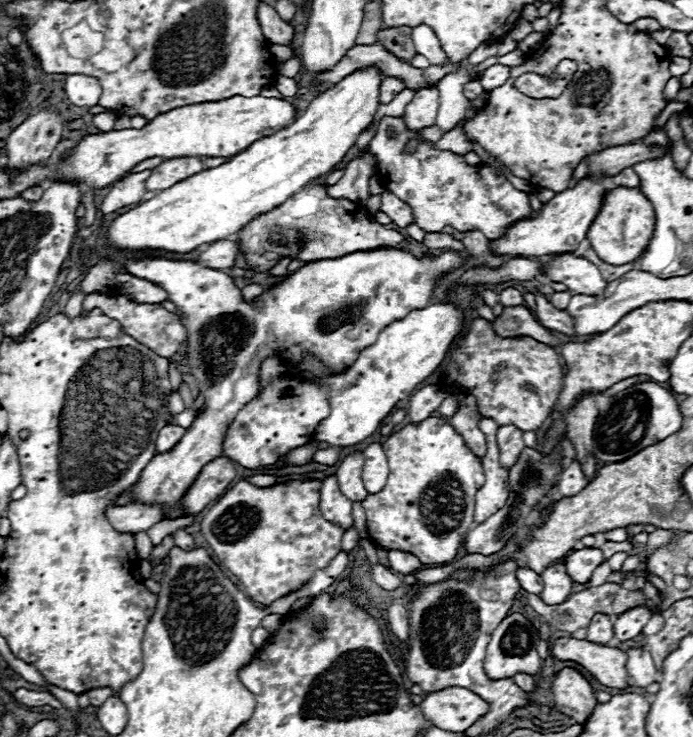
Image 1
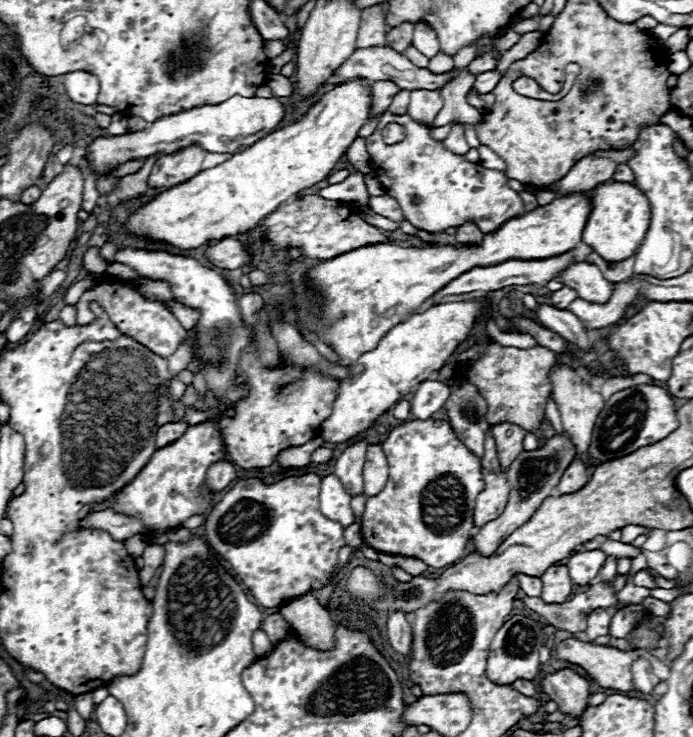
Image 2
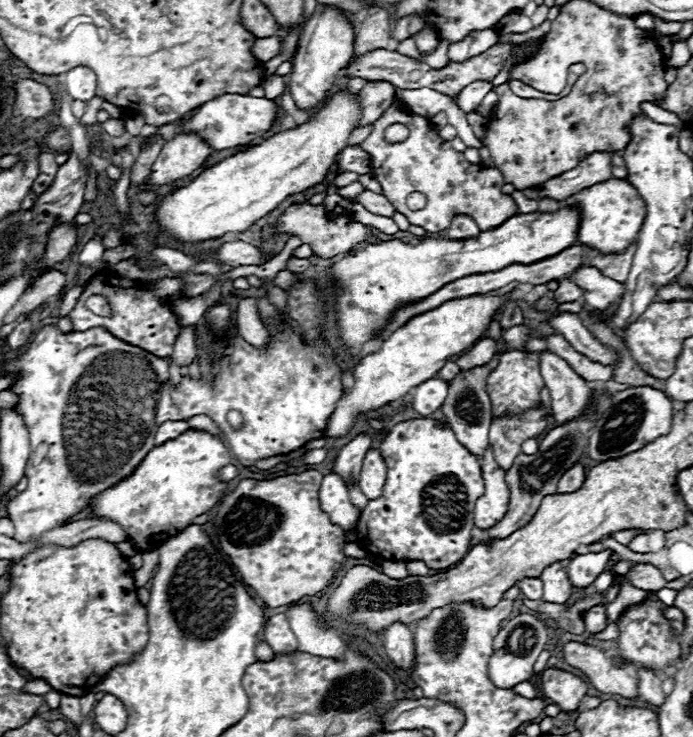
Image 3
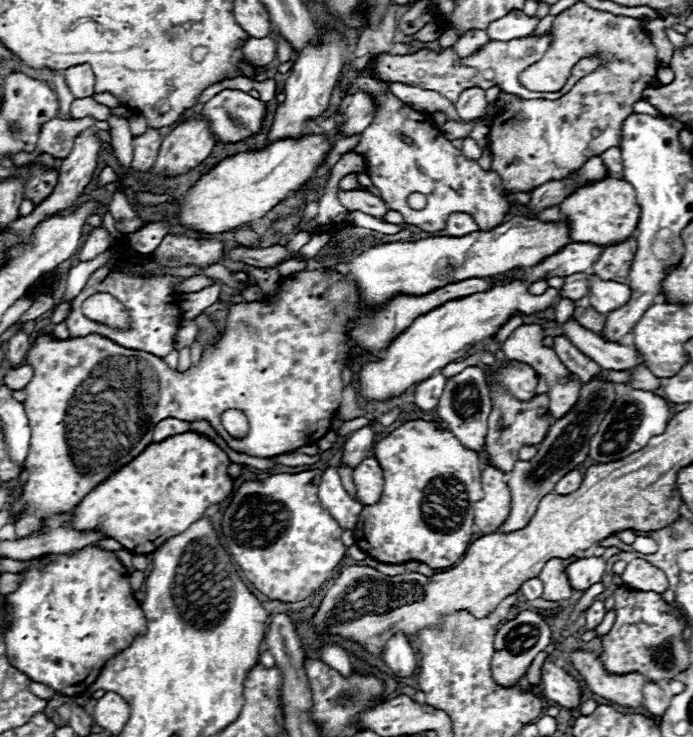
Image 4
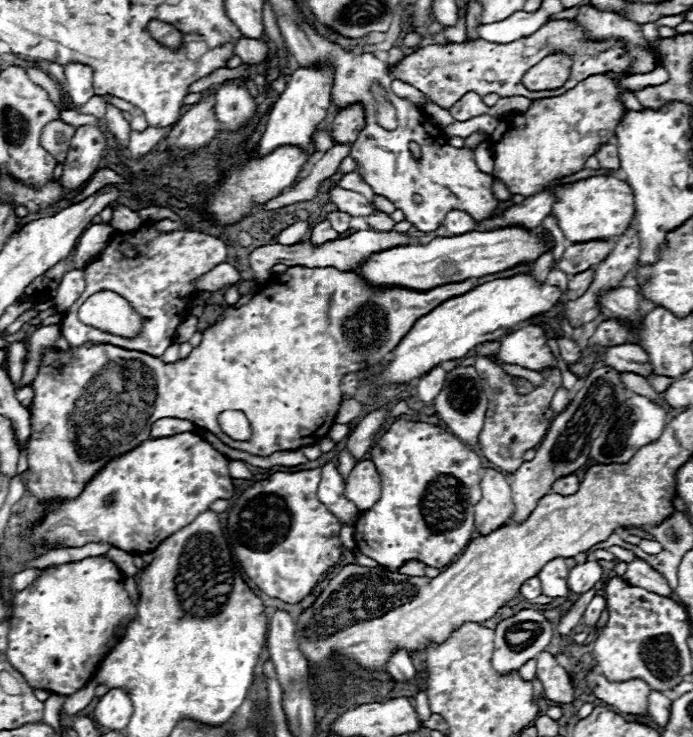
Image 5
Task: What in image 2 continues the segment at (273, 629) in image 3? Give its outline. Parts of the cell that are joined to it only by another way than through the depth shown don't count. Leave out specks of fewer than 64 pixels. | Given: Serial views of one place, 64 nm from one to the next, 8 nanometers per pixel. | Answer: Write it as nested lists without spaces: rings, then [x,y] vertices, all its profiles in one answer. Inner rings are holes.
[[[270,614],[270,616],[266,616],[264,622],[262,622],[262,630],[268,634],[270,642],[276,644],[276,642],[280,642],[280,640],[286,636],[286,632],[290,630],[290,626],[288,626],[288,622],[282,618],[282,614]]]

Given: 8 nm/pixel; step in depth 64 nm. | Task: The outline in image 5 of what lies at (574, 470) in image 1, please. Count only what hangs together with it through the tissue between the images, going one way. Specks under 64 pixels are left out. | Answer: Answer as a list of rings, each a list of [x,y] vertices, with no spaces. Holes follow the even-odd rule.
[[[568,474],[560,480],[556,480],[556,484],[552,484],[552,492],[554,494],[562,494],[562,496],[568,496],[568,494],[574,494],[580,486],[580,480],[576,474]]]

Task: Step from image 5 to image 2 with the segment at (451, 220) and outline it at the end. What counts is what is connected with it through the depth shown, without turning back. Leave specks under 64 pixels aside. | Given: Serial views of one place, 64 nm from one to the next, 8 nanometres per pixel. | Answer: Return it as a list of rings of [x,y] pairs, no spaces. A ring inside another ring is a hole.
[[[466,222],[466,224],[456,228],[456,242],[458,244],[476,244],[476,246],[480,246],[482,238],[484,238],[484,234],[472,222]]]

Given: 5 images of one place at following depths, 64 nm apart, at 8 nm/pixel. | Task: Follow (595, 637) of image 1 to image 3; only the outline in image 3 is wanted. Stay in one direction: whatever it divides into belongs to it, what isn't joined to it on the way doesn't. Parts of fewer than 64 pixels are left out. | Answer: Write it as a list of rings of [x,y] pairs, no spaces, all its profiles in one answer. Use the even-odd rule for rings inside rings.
[[[594,606],[586,612],[586,632],[588,634],[598,634],[606,630],[606,606]]]

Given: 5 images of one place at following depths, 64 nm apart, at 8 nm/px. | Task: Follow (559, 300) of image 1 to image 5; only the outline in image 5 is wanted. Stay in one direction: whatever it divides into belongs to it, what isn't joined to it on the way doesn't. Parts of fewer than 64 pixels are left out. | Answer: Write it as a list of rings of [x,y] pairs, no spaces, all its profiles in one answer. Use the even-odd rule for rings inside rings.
[[[592,268],[586,270],[586,272],[574,274],[574,276],[568,280],[568,290],[576,292],[576,296],[582,296],[582,294],[588,290],[588,286],[592,284],[592,280],[594,280],[594,270],[592,270]]]

